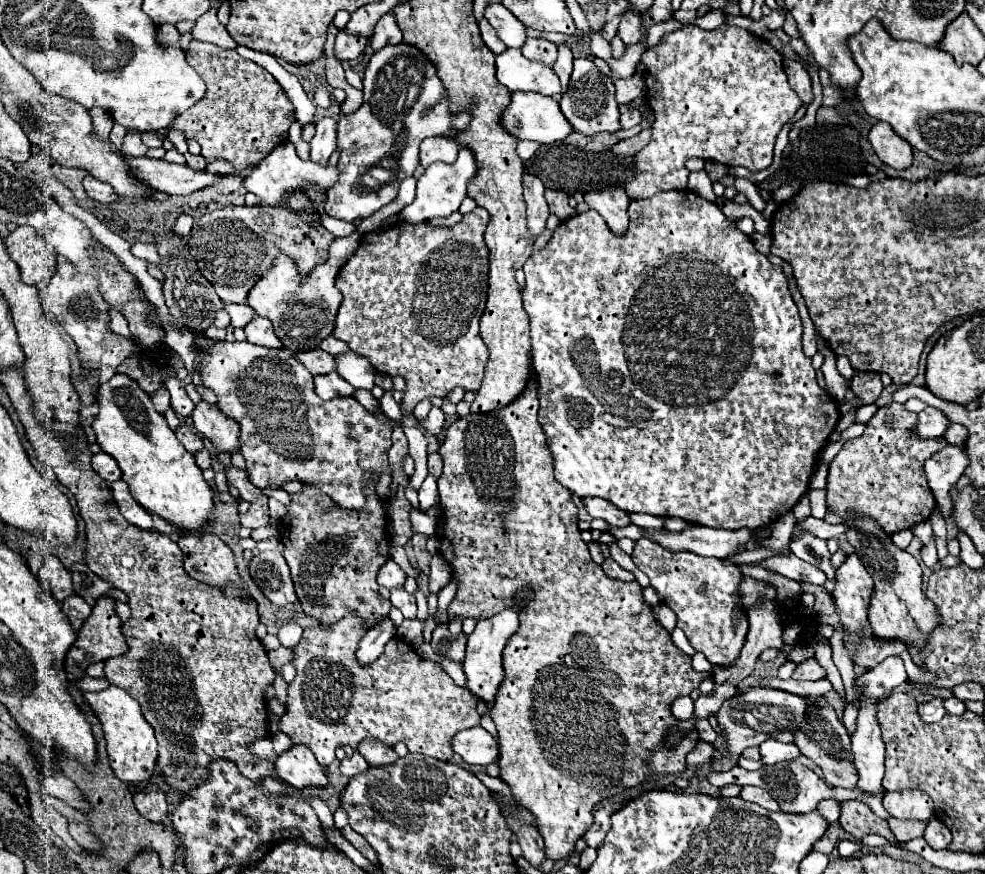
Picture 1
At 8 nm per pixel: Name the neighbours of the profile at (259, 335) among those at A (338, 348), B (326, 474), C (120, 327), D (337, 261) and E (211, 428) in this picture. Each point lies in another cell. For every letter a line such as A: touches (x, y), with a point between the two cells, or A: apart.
A: apart
B: touches (263, 345)
C: apart
D: touches (273, 327)
E: apart

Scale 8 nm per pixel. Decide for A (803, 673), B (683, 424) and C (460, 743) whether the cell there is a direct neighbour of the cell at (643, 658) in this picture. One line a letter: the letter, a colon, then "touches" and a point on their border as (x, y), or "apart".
A: apart
B: touches (547, 442)
C: touches (498, 753)

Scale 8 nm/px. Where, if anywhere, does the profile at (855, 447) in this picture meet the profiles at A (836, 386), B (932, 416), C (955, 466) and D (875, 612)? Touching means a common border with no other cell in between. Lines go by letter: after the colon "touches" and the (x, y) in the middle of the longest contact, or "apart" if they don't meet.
A: apart
B: touches (919, 435)
C: touches (926, 474)
D: touches (862, 517)

